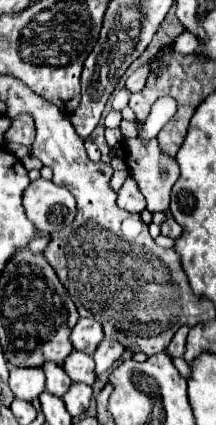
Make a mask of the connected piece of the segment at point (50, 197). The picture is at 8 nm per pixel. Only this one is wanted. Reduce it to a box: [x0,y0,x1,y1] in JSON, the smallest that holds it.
[23,179,75,235]

